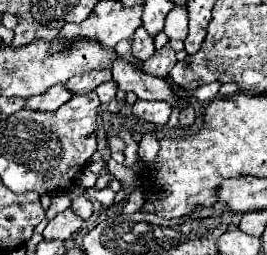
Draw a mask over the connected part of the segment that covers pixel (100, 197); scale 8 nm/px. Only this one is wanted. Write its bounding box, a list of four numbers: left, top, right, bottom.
[86,187,116,206]

